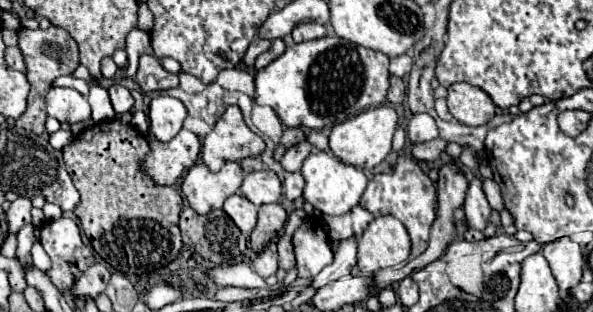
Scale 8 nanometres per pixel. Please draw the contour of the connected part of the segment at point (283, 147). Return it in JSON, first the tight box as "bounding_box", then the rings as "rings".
{"bounding_box":[274,127,306,159],"rings":[[[288,127],[288,129],[284,129],[284,135],[282,135],[282,139],[280,139],[280,143],[278,143],[276,151],[274,151],[274,157],[280,159],[292,145],[296,145],[296,143],[300,143],[300,141],[304,141],[304,139],[306,139],[306,133],[304,133],[302,129],[298,129],[298,127]]]}

